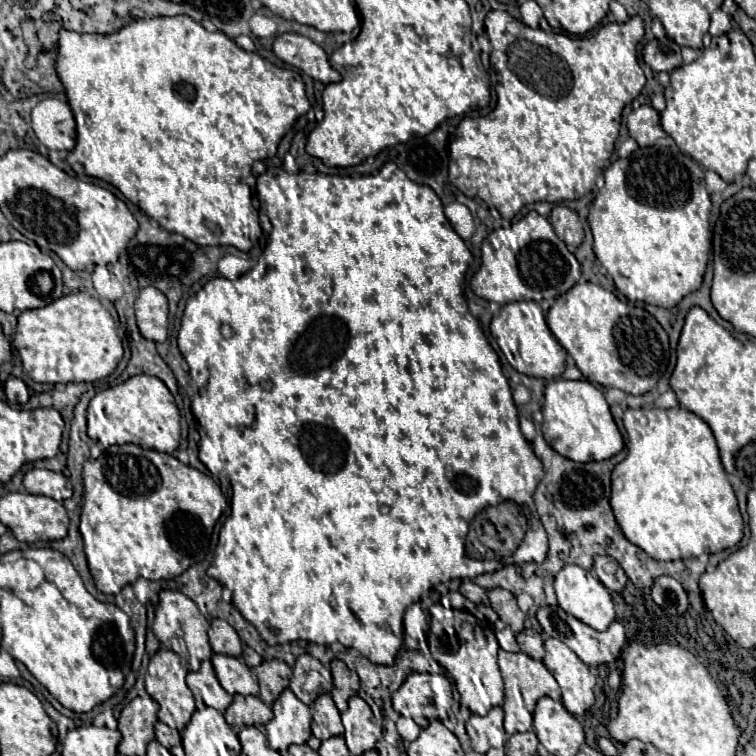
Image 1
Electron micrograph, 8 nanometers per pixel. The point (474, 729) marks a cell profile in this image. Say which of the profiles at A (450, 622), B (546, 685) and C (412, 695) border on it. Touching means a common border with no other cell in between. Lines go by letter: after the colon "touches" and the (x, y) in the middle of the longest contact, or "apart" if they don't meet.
A: touches (488, 711)
B: touches (502, 721)
C: apart

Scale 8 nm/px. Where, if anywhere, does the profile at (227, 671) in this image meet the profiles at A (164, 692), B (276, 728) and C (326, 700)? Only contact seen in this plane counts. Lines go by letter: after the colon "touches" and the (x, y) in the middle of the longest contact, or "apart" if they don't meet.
A: apart
B: apart
C: apart

